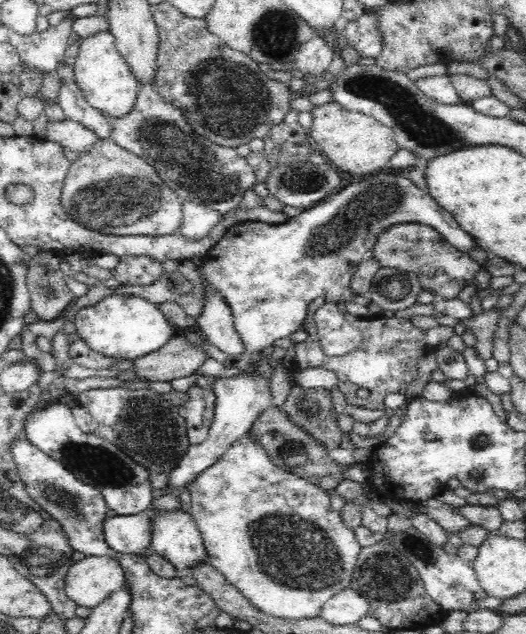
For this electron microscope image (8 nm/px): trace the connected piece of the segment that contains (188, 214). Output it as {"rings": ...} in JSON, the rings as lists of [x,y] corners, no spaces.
{"rings":[[[182,201],[181,206],[183,217],[179,234],[187,240],[203,239],[226,217],[213,210],[213,208],[197,204],[195,201]]]}

